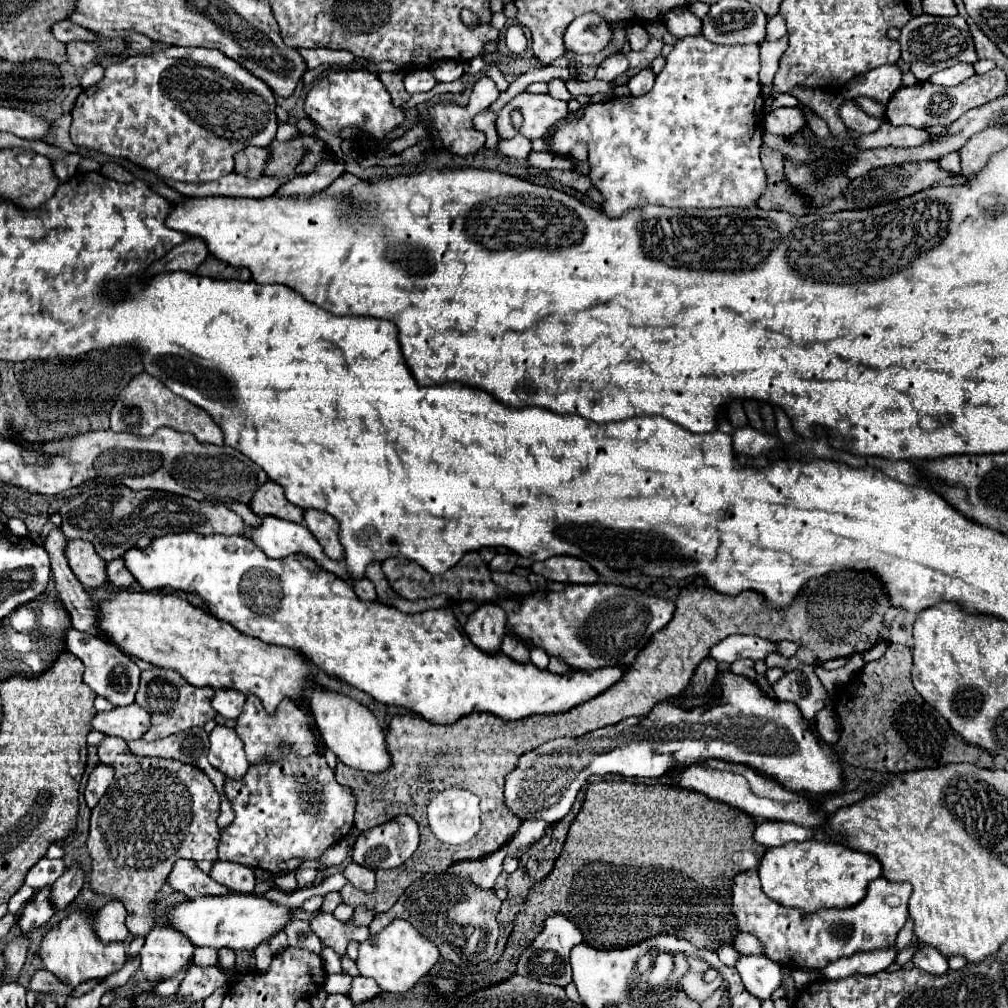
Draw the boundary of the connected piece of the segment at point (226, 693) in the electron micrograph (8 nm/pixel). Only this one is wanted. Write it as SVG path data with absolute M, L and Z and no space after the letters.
M231 689L217 691L211 701L213 709L227 719L237 719L239 713L243 711L243 703L245 703L245 695L239 695L237 691L231 691Z

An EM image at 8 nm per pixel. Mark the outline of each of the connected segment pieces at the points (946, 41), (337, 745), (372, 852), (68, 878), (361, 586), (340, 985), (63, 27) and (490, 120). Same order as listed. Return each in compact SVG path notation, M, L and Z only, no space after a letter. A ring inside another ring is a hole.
M917 15L903 29L899 37L901 59L911 67L913 75L919 81L927 81L933 73L953 67L957 63L975 63L977 53L973 45L973 37L963 17L933 17L933 15Z
M315 689L309 705L325 745L337 755L341 763L367 773L381 773L391 767L385 743L385 729L377 723L377 717L367 707L363 707L361 703L347 695L339 695L325 689Z
M401 815L397 819L393 819L391 823L385 823L385 825L379 825L371 831L365 831L359 835L359 839L355 841L353 845L353 861L367 867L367 869L393 869L393 867L399 867L403 865L411 855L413 851L417 849L419 845L419 829L417 829L417 823L407 817L407 815Z
M69 867L59 879L57 883L51 885L51 903L55 909L63 911L71 905L71 901L77 897L77 893L81 891L83 885L83 869L81 867Z
M359 579L353 583L353 589L357 593L359 599L363 601L377 601L377 593L375 593L375 585L369 581L369 579Z
M327 973L325 977L325 985L323 989L331 995L331 993L339 993L339 995L347 995L349 997L349 983L353 979L345 973L339 973L339 975L333 975L333 973Z
M59 21L55 23L53 27L53 35L55 39L63 41L63 43L71 43L71 41L85 41L85 43L91 43L95 41L95 33L89 33L85 27L73 23L73 21Z
M485 109L473 117L473 125L487 135L487 145L495 145L499 141L497 133L495 133L495 117L497 115L489 109Z

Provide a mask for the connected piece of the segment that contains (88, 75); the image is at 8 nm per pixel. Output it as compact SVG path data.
M99 64L94 65L85 70L81 78L81 86L83 89L87 89L96 85L104 75L104 68Z

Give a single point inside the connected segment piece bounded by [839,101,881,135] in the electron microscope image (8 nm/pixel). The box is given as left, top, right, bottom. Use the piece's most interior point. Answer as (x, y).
(855, 119)

